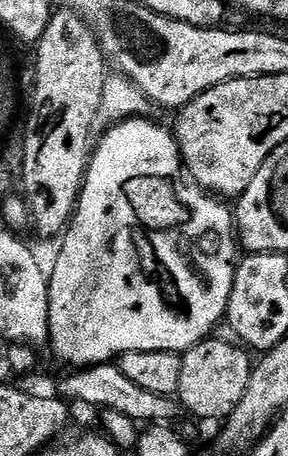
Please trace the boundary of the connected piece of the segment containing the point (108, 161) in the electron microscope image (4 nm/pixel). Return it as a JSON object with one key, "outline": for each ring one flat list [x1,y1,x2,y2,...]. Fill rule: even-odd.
{"outline":[[144,116,125,118,115,123,112,130,100,143,95,143,90,154,88,173,84,175,84,187,80,189,80,198,76,202,76,212,68,223,68,229,59,243,60,255,56,258,48,279,48,342,52,350,72,368,87,368,111,363,121,354,140,351,170,350,183,352,213,333,216,326,225,321,228,313,230,288,236,275,238,261,238,235,234,214,219,197,193,181,186,173,186,166,180,157,180,145,176,143,175,133,171,129,163,130,156,122,147,122]]}

